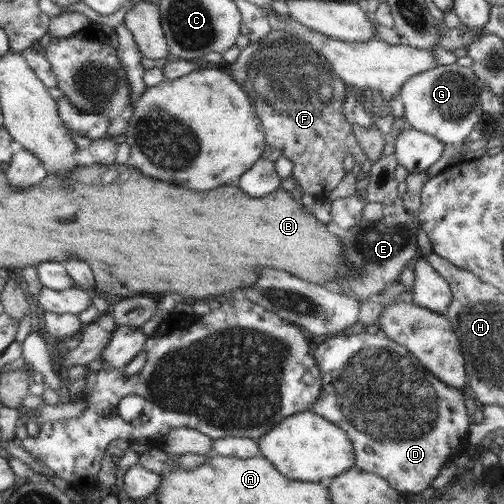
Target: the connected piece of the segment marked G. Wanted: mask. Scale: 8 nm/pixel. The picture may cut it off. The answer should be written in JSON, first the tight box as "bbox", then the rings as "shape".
{"bbox":[398,64,482,145],"shape":[[[457,64],[431,68],[409,77],[399,88],[398,99],[403,103],[403,120],[411,129],[437,138],[444,145],[463,143],[475,125],[482,111],[479,92],[481,83],[470,68]]]}

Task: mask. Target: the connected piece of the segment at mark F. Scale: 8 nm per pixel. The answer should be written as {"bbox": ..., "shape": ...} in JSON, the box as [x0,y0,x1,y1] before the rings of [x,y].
{"bbox":[222,29,366,199],"shape":[[[281,29],[271,30],[263,39],[241,48],[237,60],[232,64],[222,64],[222,69],[247,93],[260,120],[266,145],[278,148],[281,155],[292,162],[290,176],[299,184],[302,194],[313,195],[317,199],[327,197],[329,191],[345,176],[341,162],[347,154],[353,156],[354,162],[362,163],[366,159],[350,132],[349,117],[341,112],[345,83],[309,44]]]}

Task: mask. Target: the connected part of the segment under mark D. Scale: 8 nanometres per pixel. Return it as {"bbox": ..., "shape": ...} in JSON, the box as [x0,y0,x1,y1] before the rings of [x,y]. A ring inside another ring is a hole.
{"bbox":[310,331,470,494],"shape":[[[363,331],[353,336],[328,335],[319,342],[321,344],[312,342],[311,357],[321,375],[321,390],[310,411],[347,434],[355,453],[353,468],[378,474],[391,488],[402,493],[427,494],[441,465],[467,449],[465,443],[470,419],[459,389],[443,384],[403,345],[387,339],[385,334]]]}

